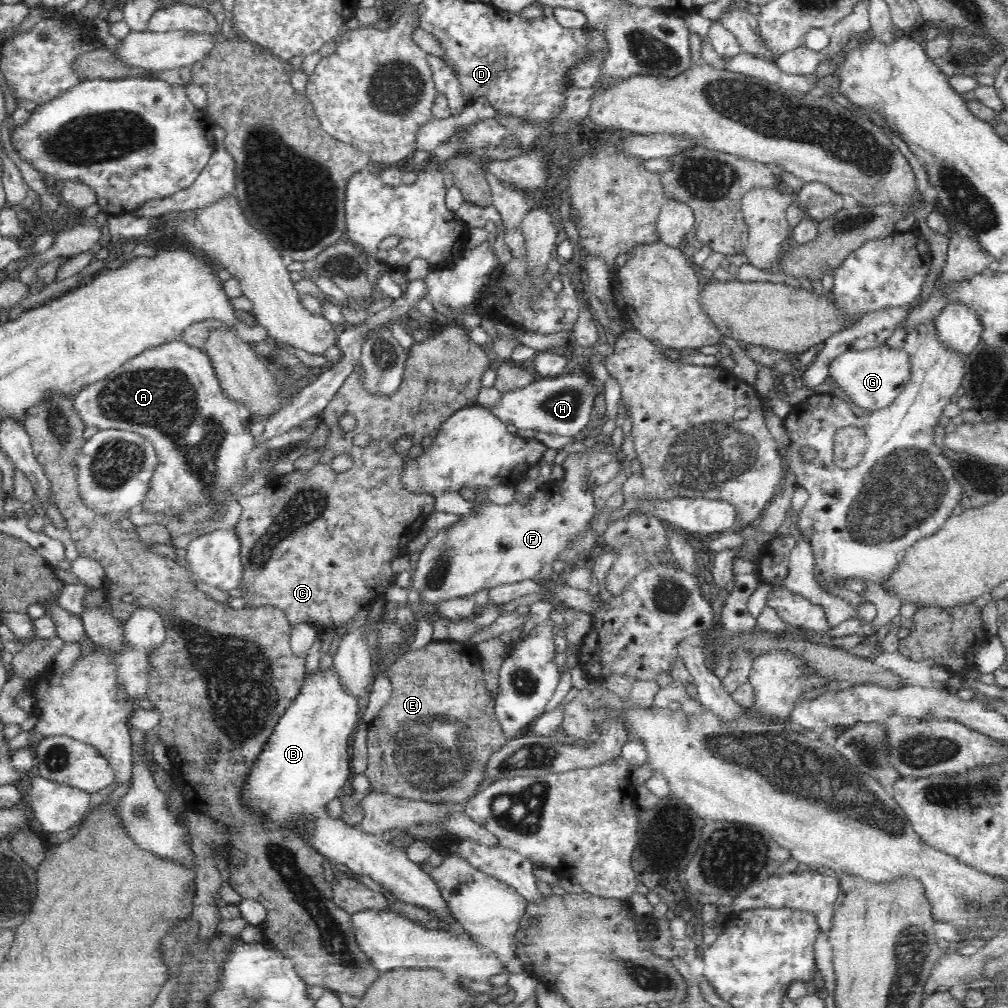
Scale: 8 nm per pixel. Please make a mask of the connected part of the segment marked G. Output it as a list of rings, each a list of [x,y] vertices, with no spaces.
[[[886,345],[872,350],[850,350],[832,360],[828,370],[829,377],[842,387],[850,398],[850,403],[868,412],[890,407],[903,392],[911,376],[907,353],[904,350],[893,350]]]

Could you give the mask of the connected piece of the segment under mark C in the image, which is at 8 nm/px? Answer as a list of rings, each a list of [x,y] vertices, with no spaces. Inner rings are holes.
[[[450,322],[450,323],[449,323],[449,324],[448,324],[448,325],[447,325],[447,324],[446,324],[446,325],[445,325],[445,324],[444,324],[444,325],[443,325],[443,327],[441,327],[441,328],[440,328],[440,329],[439,329],[439,330],[437,330],[437,331],[436,331],[436,332],[435,332],[435,333],[432,333],[432,335],[431,335],[431,336],[430,336],[430,338],[429,338],[429,339],[428,339],[428,340],[427,340],[427,341],[426,341],[426,342],[422,342],[422,344],[419,344],[419,343],[414,343],[414,344],[413,344],[413,345],[412,345],[412,346],[411,346],[411,348],[410,348],[410,351],[409,351],[409,353],[407,353],[407,360],[406,360],[406,363],[405,363],[405,372],[404,372],[404,375],[403,375],[403,380],[402,380],[402,383],[401,383],[401,384],[400,384],[400,387],[398,387],[398,388],[396,388],[396,390],[394,390],[394,391],[395,391],[395,392],[394,392],[394,393],[393,393],[393,394],[392,394],[392,395],[374,395],[374,394],[372,394],[372,393],[370,393],[370,391],[369,391],[369,390],[368,390],[368,389],[367,389],[367,388],[366,388],[366,387],[364,387],[364,384],[366,384],[366,383],[364,383],[364,367],[362,367],[362,365],[360,365],[360,364],[358,364],[358,365],[357,365],[357,366],[356,366],[356,367],[355,367],[355,370],[354,370],[354,371],[353,371],[353,372],[352,372],[352,373],[351,373],[351,374],[350,374],[350,376],[348,376],[348,378],[346,378],[346,381],[345,381],[345,382],[344,382],[344,385],[343,385],[343,386],[342,386],[342,387],[340,387],[340,388],[339,388],[339,389],[338,389],[338,393],[337,393],[337,394],[336,394],[336,395],[335,395],[335,396],[334,396],[334,399],[333,399],[333,400],[332,400],[332,401],[331,401],[331,402],[330,402],[330,403],[329,403],[329,404],[328,404],[328,407],[327,407],[327,408],[326,408],[326,409],[325,409],[325,411],[324,411],[324,414],[323,414],[323,418],[322,418],[322,421],[323,421],[323,422],[326,422],[326,424],[328,424],[328,426],[330,426],[330,434],[329,434],[329,437],[328,437],[328,439],[327,439],[327,442],[326,442],[326,444],[325,444],[325,451],[324,451],[324,453],[323,453],[323,455],[322,455],[322,456],[321,456],[321,458],[320,458],[320,459],[319,459],[319,461],[318,461],[318,464],[316,464],[316,466],[314,466],[314,468],[312,468],[312,470],[310,470],[310,472],[309,472],[309,473],[302,473],[302,472],[295,472],[295,471],[294,471],[294,472],[293,472],[293,473],[291,473],[291,474],[288,474],[288,475],[285,475],[285,476],[283,476],[283,475],[281,475],[281,476],[277,476],[277,477],[276,477],[276,478],[275,478],[275,479],[273,479],[273,480],[272,480],[272,481],[270,481],[270,482],[268,482],[268,485],[266,485],[266,486],[264,486],[264,487],[263,487],[263,488],[262,488],[262,489],[260,489],[260,490],[259,490],[259,491],[258,491],[258,493],[257,493],[257,494],[254,494],[254,495],[252,495],[252,496],[239,496],[239,498],[238,498],[238,500],[237,500],[237,501],[238,501],[238,502],[239,502],[239,504],[240,504],[240,505],[241,505],[241,506],[242,506],[242,513],[241,513],[241,517],[240,517],[240,518],[239,518],[239,522],[238,522],[238,524],[237,524],[237,526],[236,526],[236,527],[235,527],[235,531],[236,531],[236,534],[237,534],[237,535],[238,535],[238,536],[239,536],[239,539],[240,539],[240,542],[241,542],[241,551],[240,551],[240,556],[241,556],[241,559],[242,559],[242,564],[243,564],[243,577],[242,577],[242,582],[241,582],[241,586],[240,586],[240,587],[242,587],[242,588],[246,588],[246,590],[247,590],[247,592],[246,592],[246,594],[245,594],[245,597],[246,597],[246,598],[247,598],[247,602],[246,602],[246,607],[252,607],[252,608],[259,608],[259,607],[264,607],[264,606],[267,606],[267,605],[269,605],[269,606],[276,606],[276,607],[277,607],[277,608],[280,608],[280,609],[281,609],[281,610],[282,610],[282,611],[283,611],[283,612],[284,612],[284,613],[285,613],[285,614],[286,614],[286,617],[287,617],[287,619],[288,619],[288,620],[289,620],[289,621],[290,621],[290,624],[291,624],[291,626],[296,626],[296,624],[298,624],[298,622],[302,622],[302,620],[305,620],[305,621],[306,621],[306,622],[307,622],[307,623],[308,623],[308,624],[311,624],[311,625],[312,625],[312,626],[313,626],[313,627],[314,627],[314,628],[317,628],[317,629],[318,629],[318,628],[319,628],[319,627],[321,627],[321,626],[330,626],[330,627],[332,627],[332,628],[334,628],[334,629],[335,629],[335,630],[336,630],[336,629],[338,629],[338,628],[339,628],[339,627],[341,627],[341,626],[344,626],[344,625],[346,625],[346,624],[347,624],[347,623],[348,623],[348,622],[349,622],[349,621],[350,621],[350,620],[351,620],[351,619],[352,619],[352,618],[353,618],[353,617],[355,617],[355,616],[356,616],[356,614],[357,614],[357,613],[358,613],[358,612],[360,612],[360,610],[361,610],[361,609],[364,609],[364,608],[365,608],[365,607],[369,607],[369,605],[370,605],[370,604],[371,604],[371,603],[373,603],[373,602],[374,602],[374,601],[375,601],[375,600],[382,600],[382,599],[384,599],[384,598],[385,598],[385,592],[386,592],[386,590],[388,590],[388,588],[390,588],[390,586],[392,586],[392,585],[394,585],[394,584],[395,584],[395,577],[394,577],[394,572],[393,572],[393,571],[392,571],[392,568],[391,568],[391,567],[390,567],[390,566],[392,566],[392,560],[394,560],[394,558],[396,558],[396,557],[401,557],[401,556],[405,556],[405,555],[408,555],[408,554],[410,554],[410,553],[409,553],[409,551],[408,551],[408,549],[407,549],[407,546],[408,546],[408,542],[410,542],[410,540],[412,540],[412,538],[416,538],[416,536],[418,536],[418,533],[419,533],[419,532],[421,532],[421,530],[422,530],[422,528],[423,528],[423,525],[424,525],[424,524],[425,524],[425,522],[426,522],[426,520],[428,520],[428,518],[429,518],[429,516],[430,516],[430,514],[432,514],[432,508],[434,508],[434,502],[435,502],[435,498],[434,498],[434,497],[432,497],[432,495],[421,495],[421,494],[418,494],[418,493],[412,493],[412,491],[408,491],[408,489],[406,489],[406,488],[403,488],[403,485],[402,485],[402,484],[401,484],[401,477],[402,477],[402,472],[403,472],[403,471],[404,471],[404,470],[405,470],[405,467],[404,467],[404,458],[405,458],[405,457],[406,457],[406,456],[408,456],[408,458],[409,458],[409,459],[410,459],[410,460],[412,460],[412,461],[414,461],[414,460],[415,460],[415,459],[416,459],[416,458],[418,458],[418,456],[420,456],[420,454],[422,454],[422,447],[421,447],[421,445],[420,445],[420,441],[421,441],[421,437],[422,437],[422,436],[423,436],[423,435],[424,435],[424,434],[430,434],[430,432],[432,432],[432,430],[436,430],[436,428],[440,428],[440,425],[441,425],[441,424],[442,424],[442,423],[443,423],[443,422],[444,422],[444,421],[446,421],[446,420],[447,420],[447,419],[448,419],[448,418],[449,418],[449,417],[450,417],[450,416],[452,416],[452,414],[454,414],[454,412],[457,412],[457,411],[458,411],[458,410],[461,410],[461,409],[462,409],[462,408],[470,408],[470,407],[472,407],[472,406],[476,406],[476,405],[477,405],[477,397],[478,397],[478,394],[479,394],[479,392],[480,392],[480,391],[479,391],[479,390],[480,390],[480,389],[481,389],[481,388],[482,388],[482,382],[481,382],[481,381],[482,381],[482,378],[483,378],[483,376],[484,376],[484,374],[485,374],[485,372],[486,372],[486,371],[488,371],[488,370],[489,370],[489,369],[490,369],[490,368],[491,368],[491,364],[492,364],[492,359],[491,359],[491,358],[489,358],[489,357],[488,357],[488,354],[487,354],[487,353],[486,353],[486,352],[485,352],[485,351],[484,351],[484,350],[483,350],[483,348],[482,348],[482,345],[478,345],[478,344],[475,344],[475,343],[474,343],[474,342],[473,342],[473,341],[472,341],[472,340],[471,340],[471,338],[470,338],[470,336],[469,336],[469,333],[470,333],[470,332],[469,332],[469,331],[470,331],[470,325],[469,325],[469,324],[466,324],[466,323],[462,323],[462,322],[456,322],[456,323],[452,323],[452,322]],[[342,416],[354,416],[354,417],[355,417],[355,418],[356,418],[356,426],[354,426],[354,430],[348,430],[348,432],[344,432],[344,431],[343,431],[343,430],[342,430],[342,427],[341,427],[341,424],[340,424],[340,421],[341,421],[341,420],[342,420]],[[403,436],[407,436],[407,437],[409,437],[409,438],[410,438],[410,439],[411,439],[411,446],[410,446],[410,448],[409,448],[409,450],[408,450],[408,452],[407,452],[407,454],[406,454],[406,456],[404,456],[404,454],[402,454],[402,453],[399,453],[399,452],[398,452],[398,451],[396,451],[396,449],[394,449],[394,447],[395,447],[395,446],[396,446],[396,442],[398,442],[398,440],[400,440],[400,438],[402,438],[402,437],[403,437]],[[344,452],[347,452],[347,454],[351,454],[351,455],[352,455],[352,458],[353,458],[353,461],[354,461],[354,466],[352,466],[352,468],[350,468],[350,470],[348,470],[348,472],[342,472],[342,474],[339,474],[339,473],[338,473],[338,472],[335,472],[335,471],[334,471],[334,470],[333,470],[333,469],[332,469],[332,466],[331,466],[331,462],[332,462],[332,458],[334,458],[334,456],[338,456],[338,454],[344,454]]]

